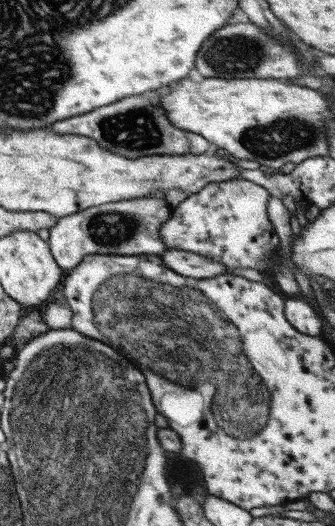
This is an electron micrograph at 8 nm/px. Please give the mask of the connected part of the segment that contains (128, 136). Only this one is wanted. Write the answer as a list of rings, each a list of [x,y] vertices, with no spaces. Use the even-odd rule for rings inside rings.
[[[158,89],[136,95],[136,97],[126,97],[120,99],[112,105],[94,109],[90,113],[84,113],[80,117],[72,117],[66,121],[56,121],[50,131],[54,133],[72,133],[72,135],[86,135],[94,137],[94,141],[100,147],[106,147],[112,153],[124,155],[124,157],[142,157],[142,155],[202,155],[212,149],[212,144],[201,135],[186,131],[173,126],[168,119],[165,109],[161,106],[162,96],[168,89]]]

